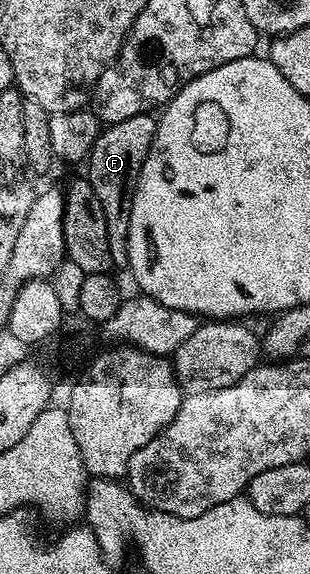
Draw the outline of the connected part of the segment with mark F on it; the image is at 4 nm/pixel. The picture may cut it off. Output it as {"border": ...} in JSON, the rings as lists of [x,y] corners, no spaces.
{"border":[[[123,121],[110,123],[95,141],[87,160],[89,184],[91,189],[95,189],[95,197],[99,197],[99,205],[103,205],[103,217],[107,217],[107,241],[114,268],[124,268],[129,262],[129,218],[133,188],[137,186],[141,166],[152,144],[150,135],[123,135]]]}

